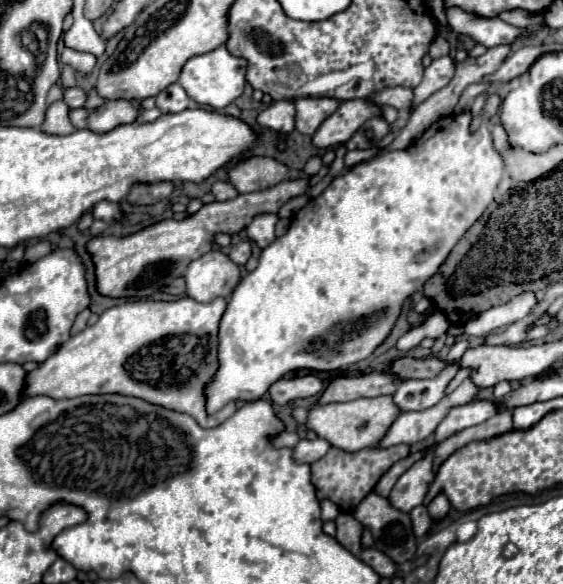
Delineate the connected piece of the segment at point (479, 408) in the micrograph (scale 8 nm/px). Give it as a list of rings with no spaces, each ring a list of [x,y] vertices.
[[[487,399],[471,401],[471,403],[461,405],[461,407],[451,407],[449,413],[445,415],[445,419],[437,425],[433,441],[441,443],[447,437],[451,437],[451,435],[455,435],[455,433],[459,433],[459,431],[463,431],[467,427],[483,423],[485,419],[493,417],[495,413],[497,413],[495,401],[487,401]]]

